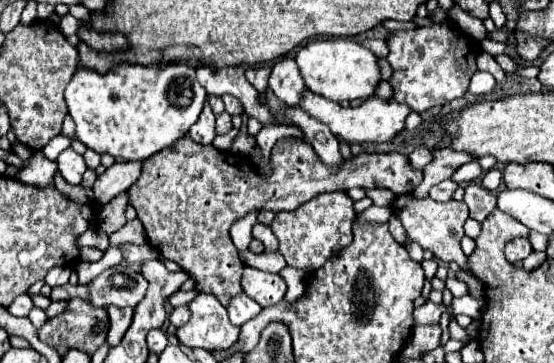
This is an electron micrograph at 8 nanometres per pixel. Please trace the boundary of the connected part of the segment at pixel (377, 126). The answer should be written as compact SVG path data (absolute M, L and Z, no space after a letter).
M305 90L303 98L301 98L301 106L305 108L305 112L313 118L317 118L319 122L327 124L331 128L331 132L345 140L345 142L389 142L393 140L403 128L405 128L405 120L407 116L411 114L409 106L401 104L401 102L395 102L393 98L391 100L381 100L381 98L369 98L365 100L361 106L357 108L343 108L339 106L337 102L331 102L331 100L325 100L309 90Z

